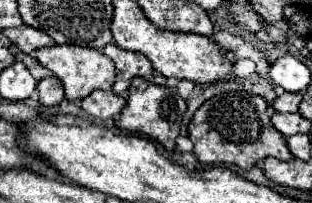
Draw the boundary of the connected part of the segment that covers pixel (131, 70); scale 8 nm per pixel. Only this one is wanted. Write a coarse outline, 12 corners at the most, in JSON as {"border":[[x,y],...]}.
{"border":[[114,43],[102,53],[116,63],[114,91],[126,97],[130,81],[152,79],[148,57]]}

